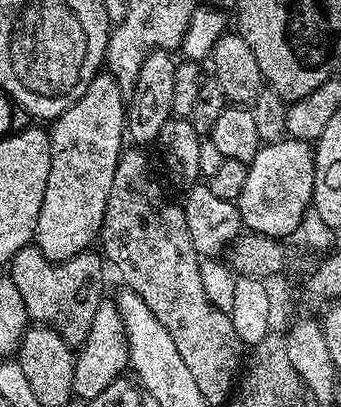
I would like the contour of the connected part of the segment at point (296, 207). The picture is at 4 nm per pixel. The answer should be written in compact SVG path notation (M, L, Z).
M281 138L265 143L248 165L246 186L242 186L238 201L241 225L258 236L288 238L310 210L315 177L316 158L309 141Z

